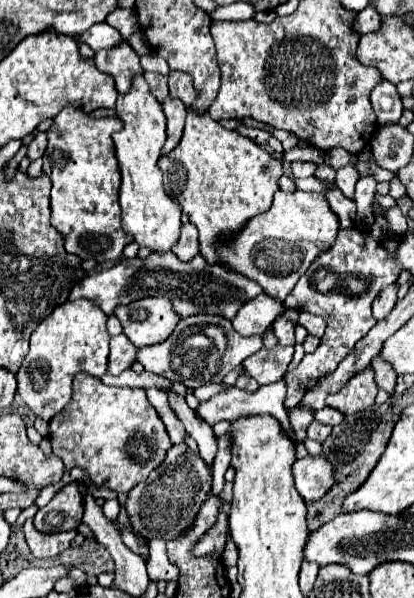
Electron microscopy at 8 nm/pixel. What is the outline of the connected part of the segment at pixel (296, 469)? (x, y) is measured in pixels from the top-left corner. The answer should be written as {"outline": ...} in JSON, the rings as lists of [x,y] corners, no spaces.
{"outline":[[[307,455],[303,459],[297,459],[293,465],[293,475],[295,487],[305,503],[319,501],[335,485],[333,467],[325,457]]]}

